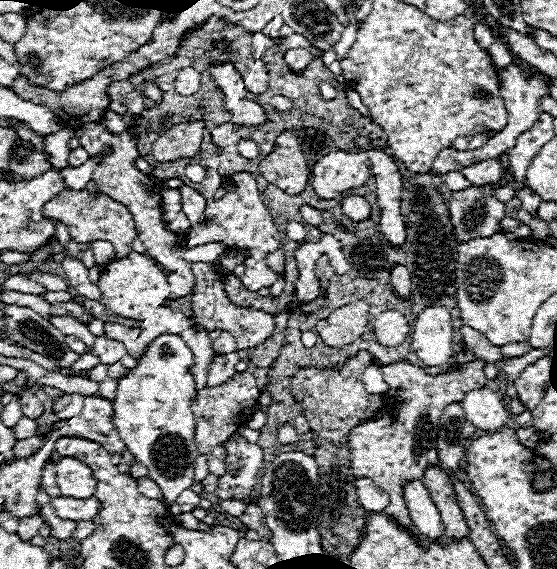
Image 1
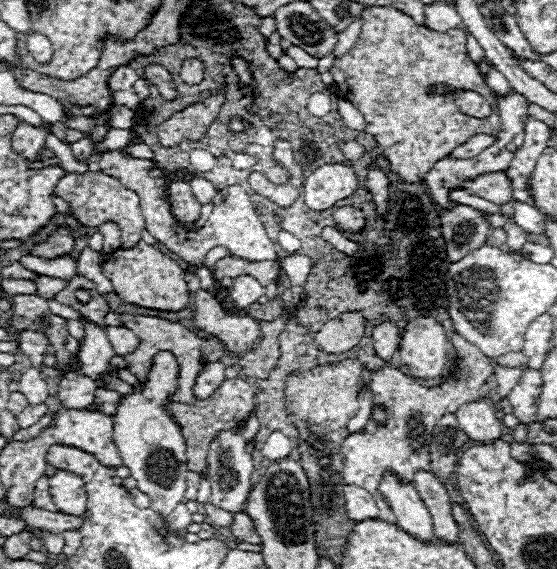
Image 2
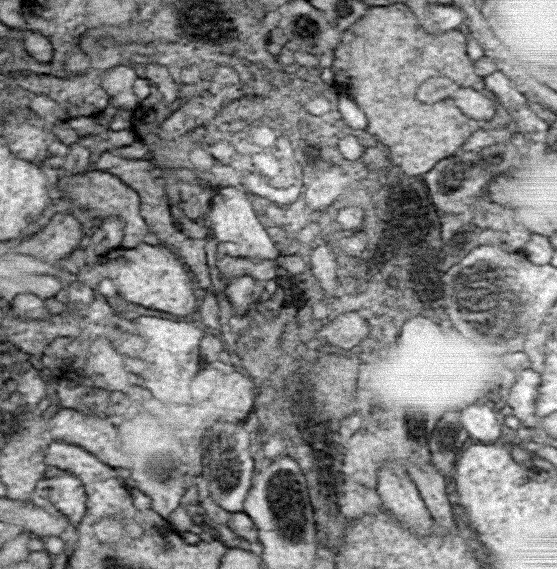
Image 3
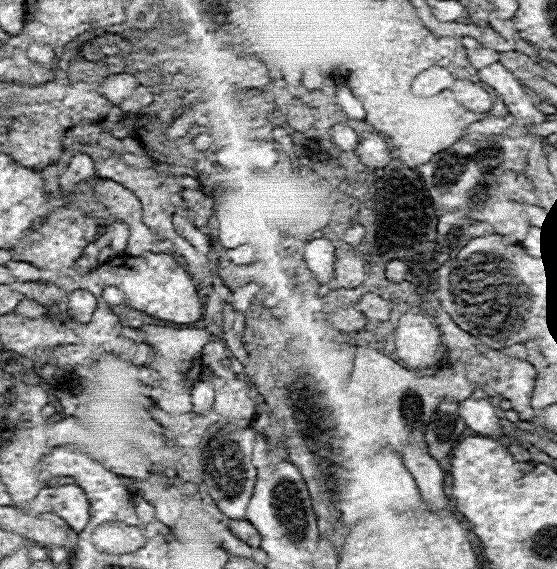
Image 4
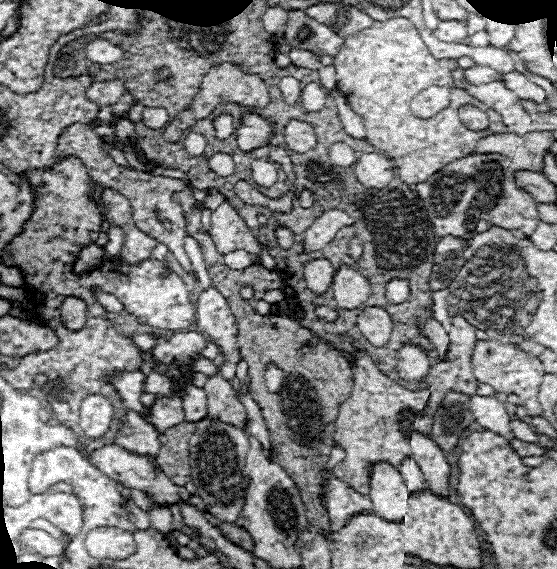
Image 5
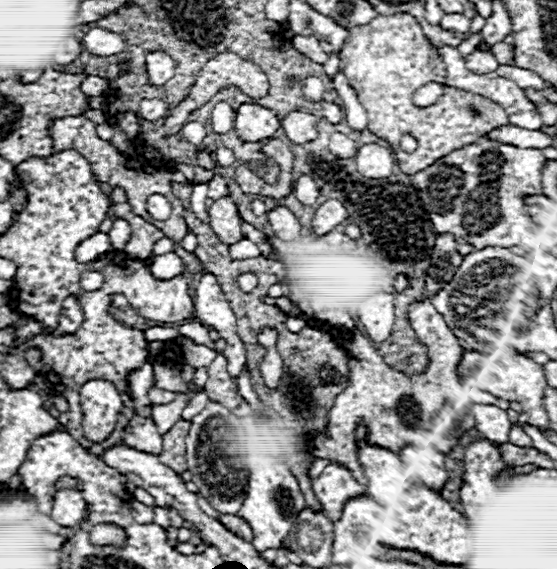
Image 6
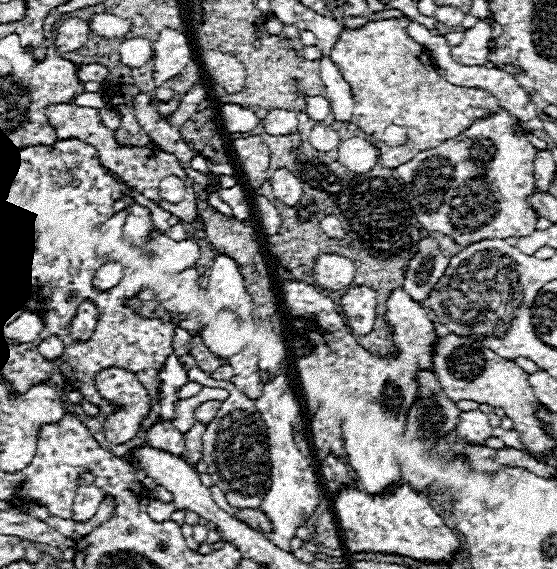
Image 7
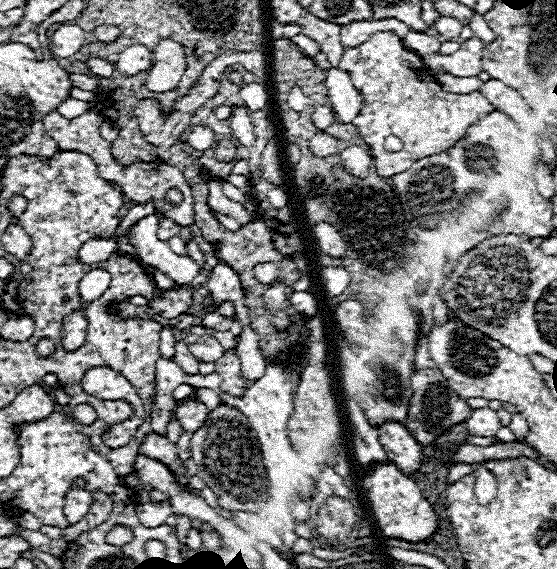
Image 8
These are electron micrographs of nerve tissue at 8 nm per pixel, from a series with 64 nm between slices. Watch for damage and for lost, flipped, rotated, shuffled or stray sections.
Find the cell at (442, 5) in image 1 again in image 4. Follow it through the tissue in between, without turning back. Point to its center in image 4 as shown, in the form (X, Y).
(446, 10)

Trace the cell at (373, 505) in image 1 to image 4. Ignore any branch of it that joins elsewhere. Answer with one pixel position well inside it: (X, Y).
(357, 502)

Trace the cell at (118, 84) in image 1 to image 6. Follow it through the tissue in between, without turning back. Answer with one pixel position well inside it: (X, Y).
(94, 87)

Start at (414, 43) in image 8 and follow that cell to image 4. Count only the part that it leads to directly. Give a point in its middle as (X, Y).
(509, 87)

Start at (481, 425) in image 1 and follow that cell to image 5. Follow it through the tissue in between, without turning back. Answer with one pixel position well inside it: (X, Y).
(492, 416)

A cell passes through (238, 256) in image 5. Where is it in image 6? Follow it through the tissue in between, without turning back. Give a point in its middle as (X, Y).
(244, 249)

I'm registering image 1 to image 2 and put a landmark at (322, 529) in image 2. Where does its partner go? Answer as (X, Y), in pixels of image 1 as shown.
(329, 517)

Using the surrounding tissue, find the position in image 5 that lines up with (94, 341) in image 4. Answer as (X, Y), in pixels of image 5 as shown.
(87, 346)

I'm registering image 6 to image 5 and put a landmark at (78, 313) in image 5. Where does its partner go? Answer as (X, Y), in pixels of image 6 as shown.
(78, 306)

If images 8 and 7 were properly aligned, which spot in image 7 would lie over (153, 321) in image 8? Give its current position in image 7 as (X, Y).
(167, 316)

